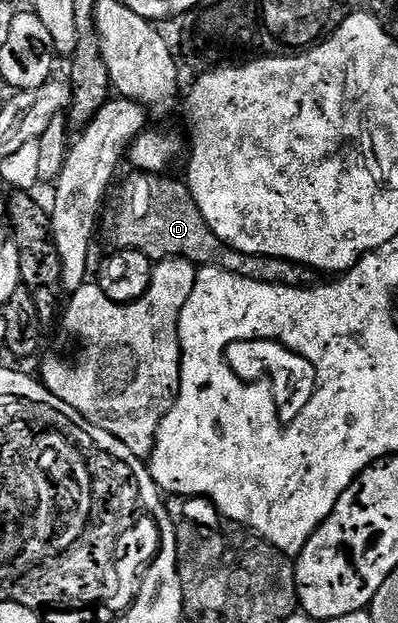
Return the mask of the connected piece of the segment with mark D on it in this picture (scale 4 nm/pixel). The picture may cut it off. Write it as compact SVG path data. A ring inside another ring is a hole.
M132 172L132 175L124 182L120 190L120 207L116 210L116 227L112 234L116 237L115 245L125 250L137 250L146 257L151 258L153 263L164 262L167 258L185 258L190 260L196 267L217 266L231 274L242 276L246 280L258 280L262 284L278 284L279 286L310 286L317 281L317 271L309 266L303 266L297 262L291 262L285 258L274 256L262 256L261 254L243 254L228 246L206 224L202 212L198 212L198 204L194 204L194 196L188 191L187 181L176 178L167 178L167 173L143 173Z

